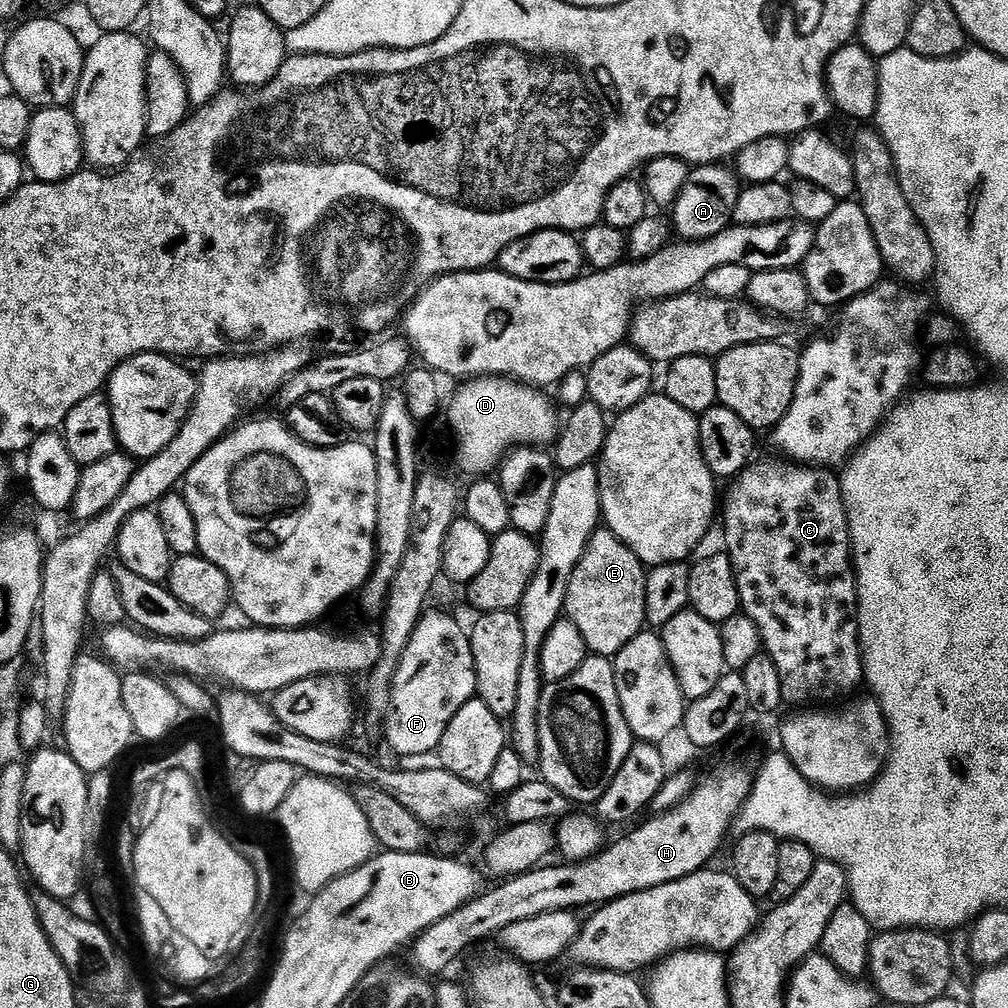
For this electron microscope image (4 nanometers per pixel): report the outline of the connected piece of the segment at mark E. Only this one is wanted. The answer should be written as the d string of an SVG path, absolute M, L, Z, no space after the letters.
M607 526L597 528L578 566L574 566L574 574L570 574L570 586L566 590L564 599L567 619L572 620L574 626L578 626L589 653L609 658L615 657L616 653L626 646L626 642L633 640L642 631L646 624L647 581L648 572L645 564Z

